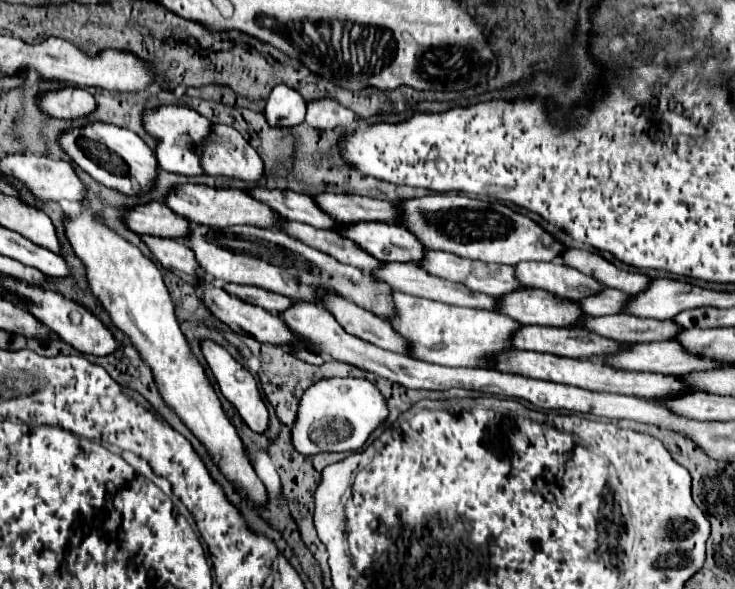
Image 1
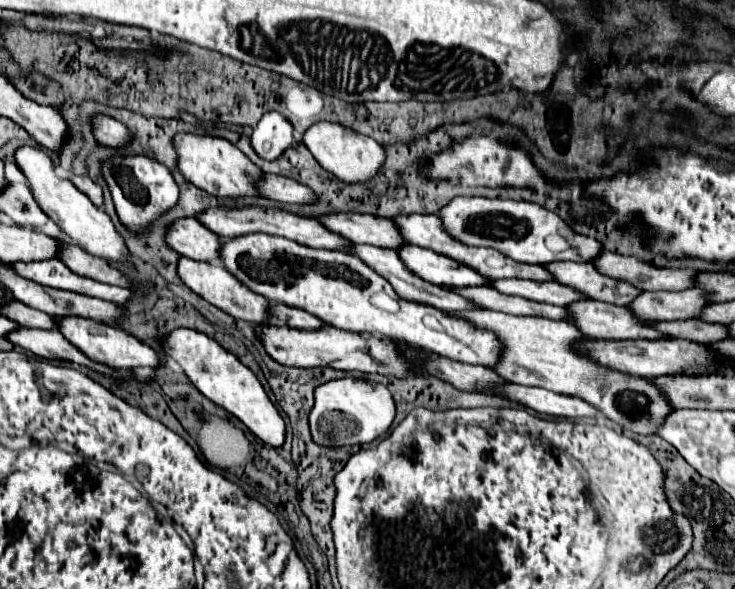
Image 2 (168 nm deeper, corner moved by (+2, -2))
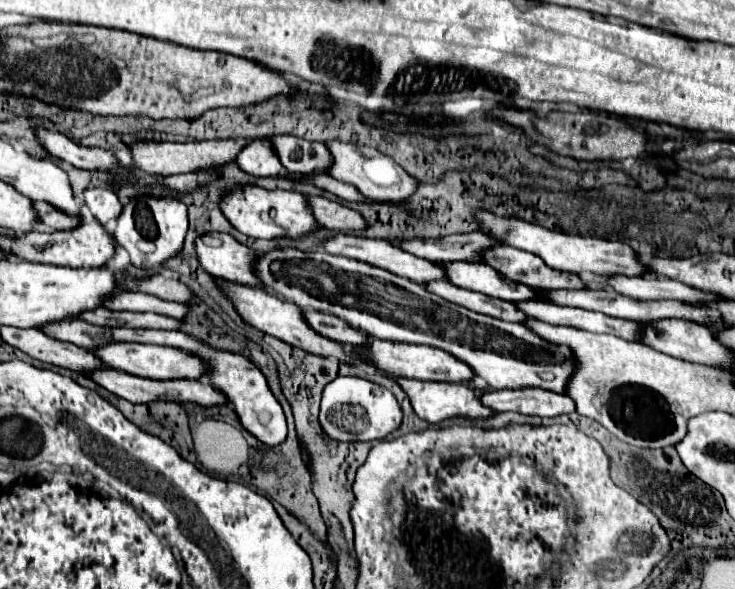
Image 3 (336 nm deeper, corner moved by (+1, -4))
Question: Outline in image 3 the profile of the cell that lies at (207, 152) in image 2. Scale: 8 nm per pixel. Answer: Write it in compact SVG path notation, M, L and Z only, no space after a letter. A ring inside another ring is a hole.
M237 185L231 189L225 199L221 199L221 211L229 219L229 223L255 239L275 239L275 237L299 237L307 231L315 231L319 223L313 219L311 209L305 203L305 197L295 191L283 189L261 189L255 185Z

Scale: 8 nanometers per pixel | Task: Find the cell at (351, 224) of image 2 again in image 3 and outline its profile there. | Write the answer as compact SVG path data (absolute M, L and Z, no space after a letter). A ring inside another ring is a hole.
M481 231L459 233L435 241L419 237L413 237L411 241L399 241L399 237L393 237L389 239L389 243L399 245L399 249L407 249L407 253L413 253L429 261L481 261L479 253L487 247L497 245L495 239Z

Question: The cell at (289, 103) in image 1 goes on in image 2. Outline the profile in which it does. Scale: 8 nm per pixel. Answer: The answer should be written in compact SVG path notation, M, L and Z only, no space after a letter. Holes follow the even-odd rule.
M276 111L266 113L250 135L250 145L254 153L266 161L278 159L292 143L294 131L290 123L286 123L286 117Z

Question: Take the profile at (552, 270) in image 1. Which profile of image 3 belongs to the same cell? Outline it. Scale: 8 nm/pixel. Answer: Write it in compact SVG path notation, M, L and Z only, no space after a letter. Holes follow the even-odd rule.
M653 275L647 277L607 277L607 287L623 293L625 297L635 297L637 301L655 301L655 299L677 299L685 303L695 301L709 301L717 295L681 285L679 281L671 279L657 279Z

